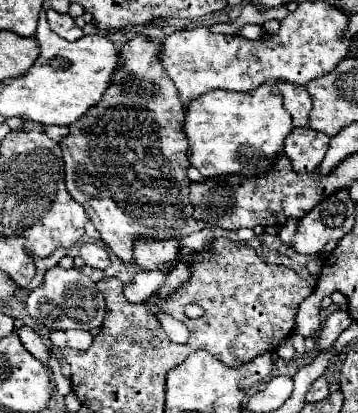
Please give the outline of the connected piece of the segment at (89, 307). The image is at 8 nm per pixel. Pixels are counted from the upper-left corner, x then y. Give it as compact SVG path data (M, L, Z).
M58 265L48 269L44 283L30 291L26 299L28 313L48 329L94 329L102 325L106 303L96 283L76 269L60 269Z

